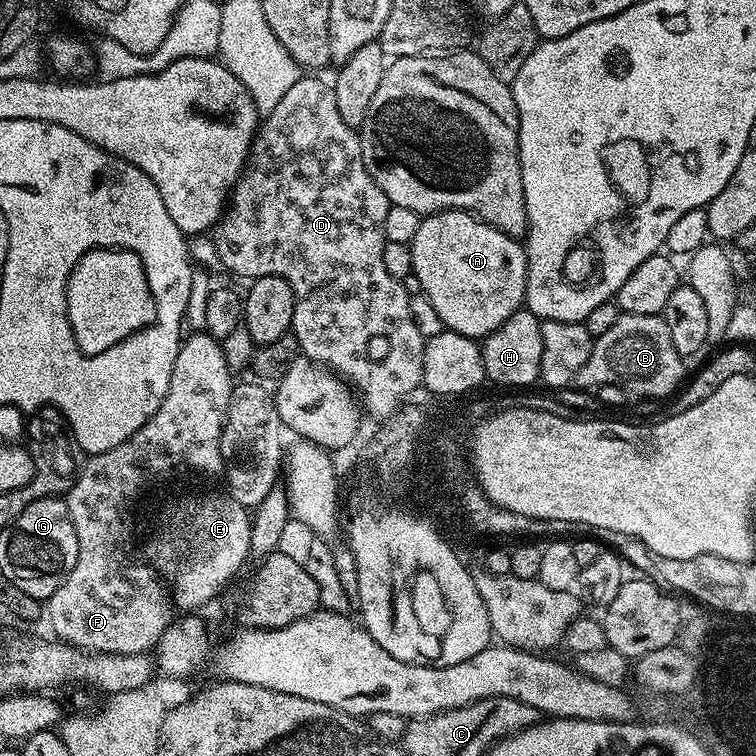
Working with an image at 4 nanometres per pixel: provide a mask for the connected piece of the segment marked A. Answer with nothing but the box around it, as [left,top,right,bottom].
[412,210,528,341]

